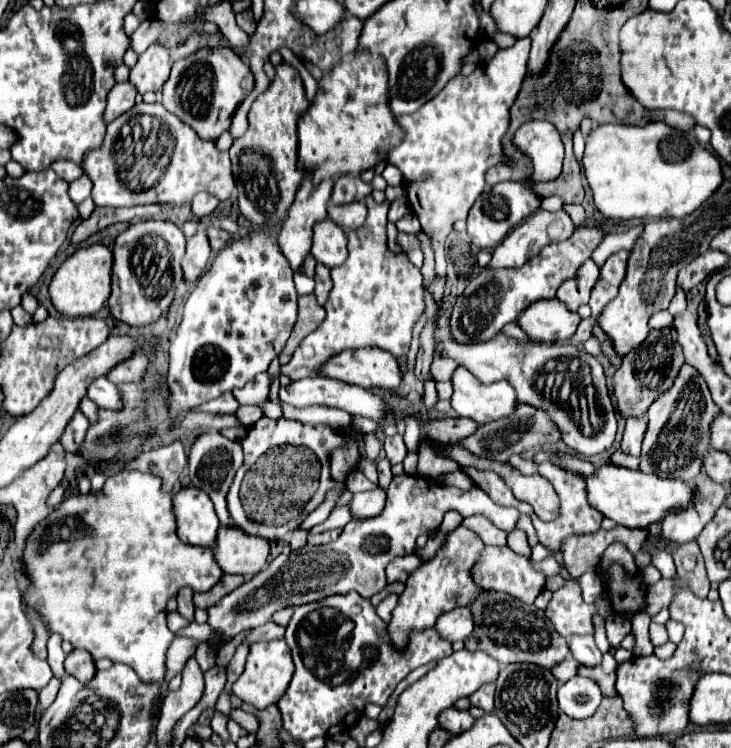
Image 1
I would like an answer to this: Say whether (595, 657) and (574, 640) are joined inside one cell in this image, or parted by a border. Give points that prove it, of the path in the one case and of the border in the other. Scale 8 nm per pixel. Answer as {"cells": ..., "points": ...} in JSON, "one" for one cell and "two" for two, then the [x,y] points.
{"cells":"one","points":[[594,658]]}

